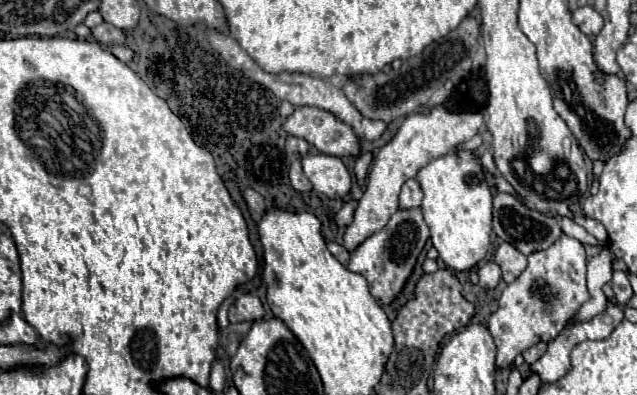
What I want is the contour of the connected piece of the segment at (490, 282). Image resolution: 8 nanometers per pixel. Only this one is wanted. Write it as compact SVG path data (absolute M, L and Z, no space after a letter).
M486 262L478 268L478 276L480 276L480 286L482 288L496 288L498 282L502 280L502 272L498 268L496 262Z

